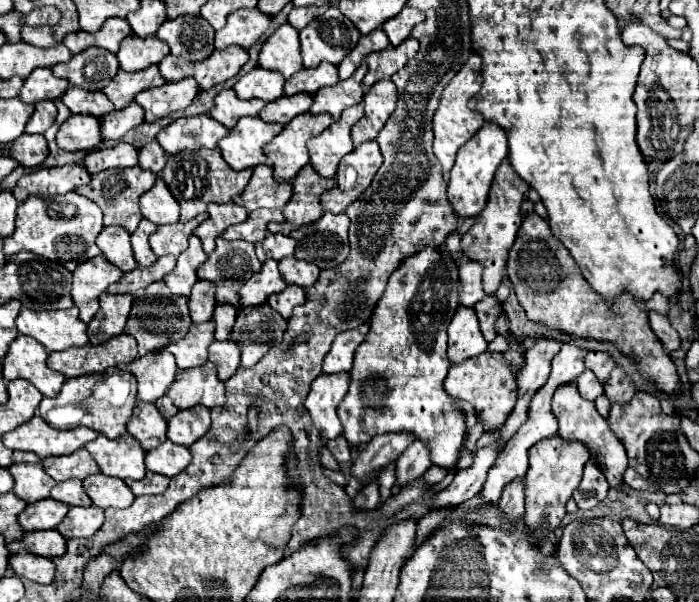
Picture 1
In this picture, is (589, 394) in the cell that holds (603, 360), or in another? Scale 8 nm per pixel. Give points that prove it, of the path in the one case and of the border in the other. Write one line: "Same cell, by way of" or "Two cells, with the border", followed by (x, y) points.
Two cells, with the border (585, 369), (591, 370), (594, 373), (594, 376), (596, 376), (597, 381), (603, 383)

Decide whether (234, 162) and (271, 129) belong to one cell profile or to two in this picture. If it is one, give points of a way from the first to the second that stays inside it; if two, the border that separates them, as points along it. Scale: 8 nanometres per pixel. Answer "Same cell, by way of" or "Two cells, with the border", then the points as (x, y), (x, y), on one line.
Same cell, by way of (236, 146)

